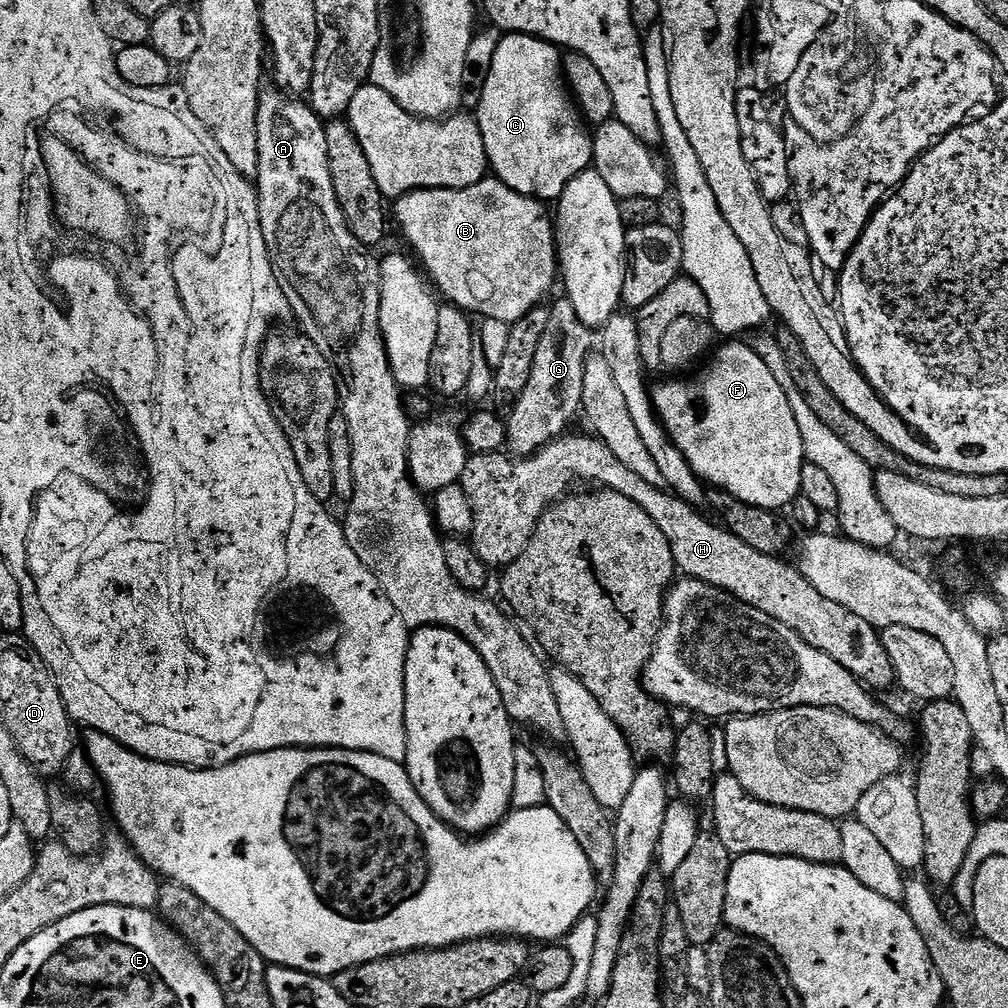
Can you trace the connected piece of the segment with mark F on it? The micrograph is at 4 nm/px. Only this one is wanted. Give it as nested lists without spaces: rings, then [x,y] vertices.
[[[740,342],[721,343],[707,361],[708,369],[697,380],[683,384],[680,381],[683,379],[668,378],[665,384],[657,388],[655,385],[651,389],[652,404],[674,446],[682,452],[688,465],[705,485],[734,494],[734,498],[752,508],[784,510],[800,495],[802,466],[806,462],[802,434],[798,434],[794,410],[790,410],[790,402],[782,386],[778,386],[778,378],[770,374],[770,366],[762,362],[751,343],[736,343]]]

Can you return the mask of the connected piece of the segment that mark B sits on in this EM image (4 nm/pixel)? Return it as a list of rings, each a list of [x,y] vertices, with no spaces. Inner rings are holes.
[[[485,178],[462,190],[427,188],[407,192],[395,201],[394,208],[396,224],[420,255],[427,279],[434,288],[436,283],[435,291],[441,297],[444,295],[449,305],[456,305],[464,313],[477,312],[480,318],[498,319],[511,326],[518,318],[530,314],[530,310],[541,307],[544,295],[551,290],[552,283],[557,283],[556,234],[549,209],[547,212],[541,201],[510,190],[500,180]]]

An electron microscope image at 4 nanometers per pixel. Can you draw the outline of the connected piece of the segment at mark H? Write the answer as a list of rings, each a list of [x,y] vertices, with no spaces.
[[[565,434],[558,440],[551,440],[545,448],[538,450],[533,456],[523,458],[513,458],[503,451],[469,455],[466,468],[460,475],[459,486],[466,494],[474,520],[470,543],[475,548],[478,558],[488,565],[489,569],[503,570],[517,560],[526,550],[532,531],[535,530],[536,523],[540,521],[544,511],[557,500],[569,495],[575,489],[572,487],[581,480],[584,486],[599,486],[601,489],[622,494],[630,502],[638,502],[638,506],[642,506],[642,510],[646,510],[646,514],[654,518],[654,526],[658,526],[658,530],[662,530],[662,534],[666,536],[666,542],[672,547],[676,567],[685,577],[701,580],[710,586],[729,592],[739,603],[754,606],[762,610],[762,614],[770,614],[774,622],[790,626],[790,630],[794,630],[807,644],[814,646],[814,650],[830,654],[834,662],[846,666],[846,670],[850,670],[850,674],[854,674],[856,679],[869,689],[888,688],[896,684],[894,666],[890,666],[890,657],[886,655],[886,646],[882,646],[878,629],[870,622],[866,622],[866,618],[858,618],[858,614],[846,610],[846,606],[838,606],[838,602],[822,598],[822,594],[818,594],[818,590],[814,590],[814,586],[806,582],[806,578],[795,563],[787,564],[780,556],[767,556],[754,550],[754,546],[746,546],[742,538],[734,538],[734,534],[730,534],[727,528],[719,523],[711,524],[706,517],[696,513],[699,511],[693,505],[680,500],[671,491],[650,486],[650,482],[642,482],[642,478],[638,478],[634,470],[622,466],[622,462],[618,462],[618,458],[610,454],[610,446],[596,439],[595,435],[572,435]]]

